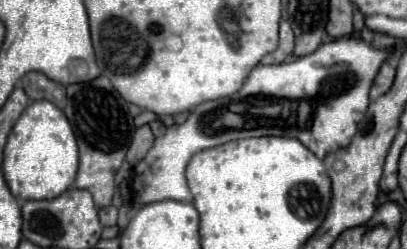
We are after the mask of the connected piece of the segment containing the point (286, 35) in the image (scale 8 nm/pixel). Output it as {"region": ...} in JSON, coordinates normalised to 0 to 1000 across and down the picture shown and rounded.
{"region":[[[693,84],[688,92],[688,181],[683,197],[673,205],[673,237],[678,253],[693,253],[722,197],[722,133],[717,133],[717,108],[708,84]]]}

